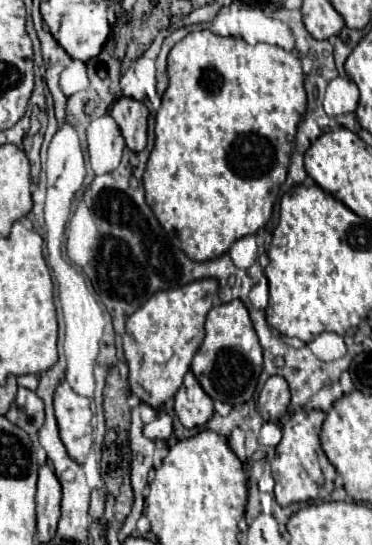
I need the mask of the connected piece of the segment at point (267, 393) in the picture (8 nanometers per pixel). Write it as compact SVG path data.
M279 375L269 377L257 401L261 417L265 421L277 423L285 415L289 399L291 399L291 393L289 393L289 385L285 383L285 379L281 379Z

